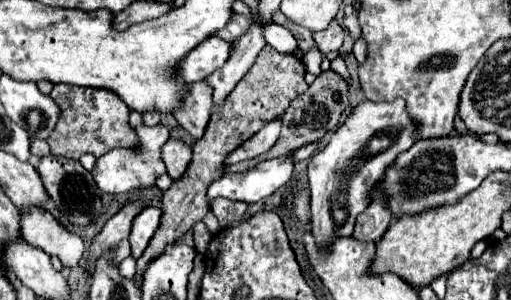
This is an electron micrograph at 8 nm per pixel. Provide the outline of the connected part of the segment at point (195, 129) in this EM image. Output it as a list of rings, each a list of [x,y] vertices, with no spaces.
[[[194,82],[190,86],[192,86],[192,94],[188,94],[188,102],[184,102],[184,110],[180,110],[180,114],[174,114],[174,118],[196,142],[204,136],[206,126],[210,122],[212,100],[208,94],[208,86],[204,86],[204,82]]]

